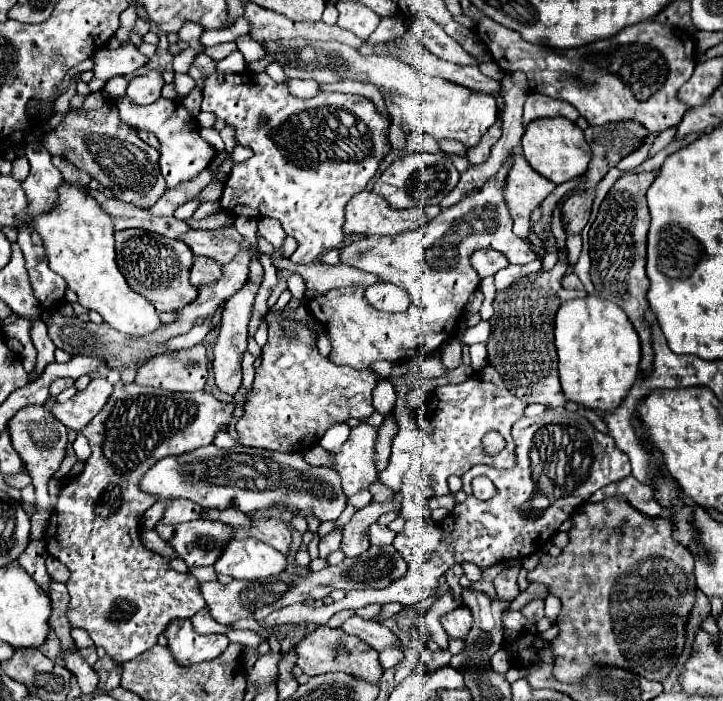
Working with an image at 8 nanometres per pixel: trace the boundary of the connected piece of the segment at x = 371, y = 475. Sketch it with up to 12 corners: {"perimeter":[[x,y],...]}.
{"perimeter":[[378,427],[350,431],[336,469],[346,497],[378,481]]}

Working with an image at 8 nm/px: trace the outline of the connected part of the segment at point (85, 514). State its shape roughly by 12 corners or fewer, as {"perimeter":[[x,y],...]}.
{"perimeter":[[116,383],[46,543],[70,625],[126,663],[206,605],[142,545],[140,489],[210,445],[206,391]]}

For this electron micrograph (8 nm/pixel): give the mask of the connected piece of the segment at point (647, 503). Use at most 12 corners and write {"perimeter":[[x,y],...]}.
{"perimeter":[[632,475],[598,489],[590,501],[624,495],[649,517],[665,516],[653,489]]}

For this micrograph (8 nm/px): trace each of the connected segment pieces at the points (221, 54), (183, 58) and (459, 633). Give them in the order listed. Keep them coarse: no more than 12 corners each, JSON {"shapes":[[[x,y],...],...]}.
{"shapes":[[[236,42],[207,47],[204,52],[221,61],[235,50]],[[182,49],[174,55],[174,71],[188,71],[196,53]],[[466,605],[446,613],[442,627],[450,639],[464,639],[472,627]]]}

